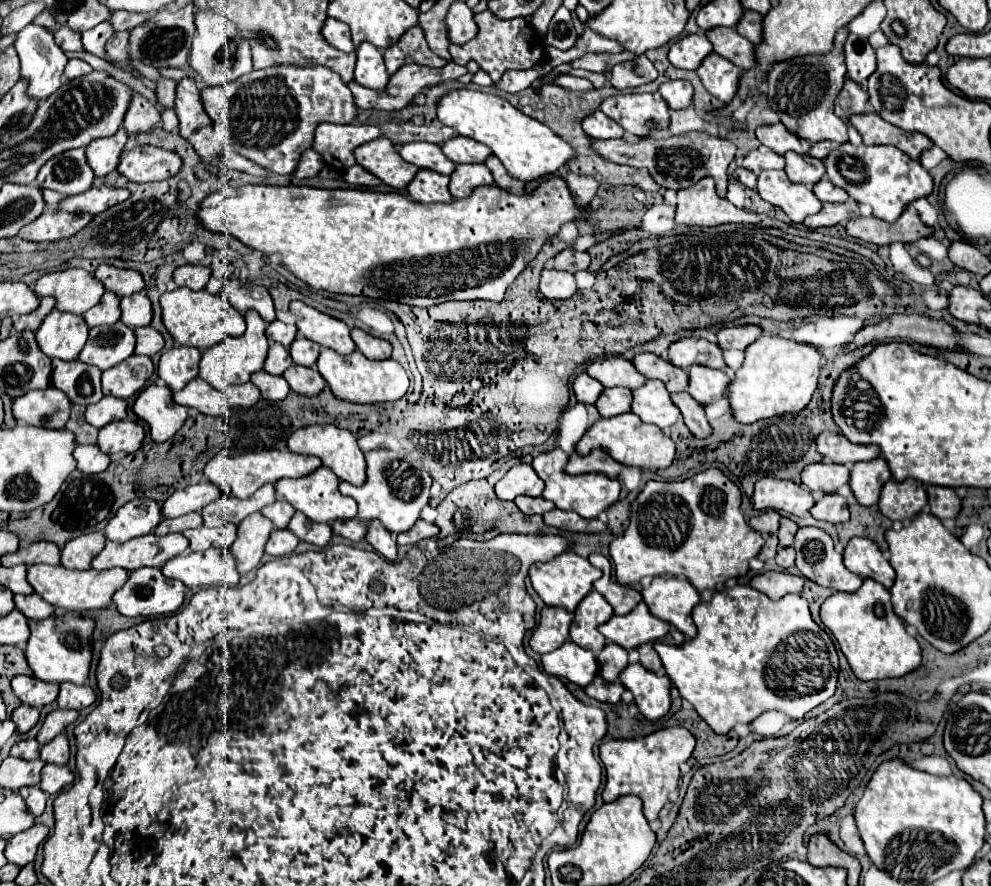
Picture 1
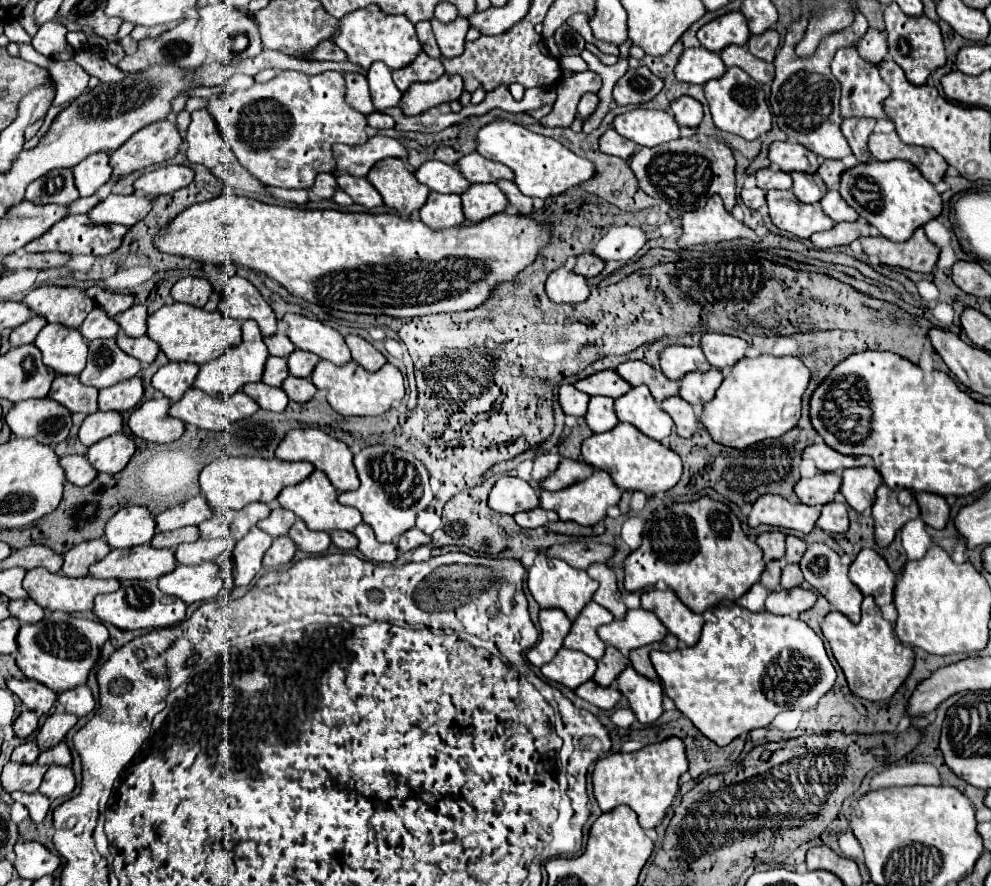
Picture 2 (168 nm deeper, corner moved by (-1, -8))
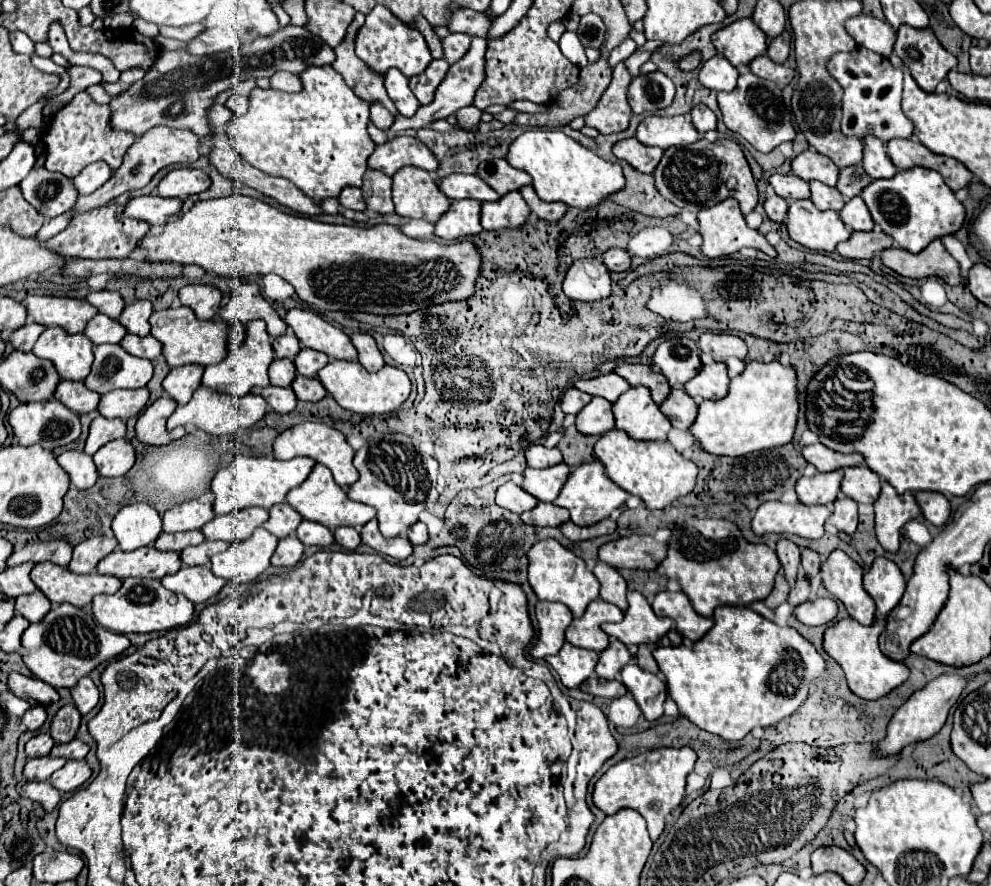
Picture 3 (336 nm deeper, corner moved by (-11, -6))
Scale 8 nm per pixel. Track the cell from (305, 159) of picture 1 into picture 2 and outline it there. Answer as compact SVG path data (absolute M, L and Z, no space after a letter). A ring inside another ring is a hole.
M319 174L317 180L315 180L315 186L311 188L311 194L315 198L321 198L321 200L331 200L335 190L337 190L335 176L331 176L331 174Z

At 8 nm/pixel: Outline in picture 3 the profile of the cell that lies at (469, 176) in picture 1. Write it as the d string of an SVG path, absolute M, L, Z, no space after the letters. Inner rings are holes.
M515 190L501 196L497 202L481 204L481 226L485 230L515 228L525 224L527 214L529 214L529 206L521 198L521 194Z

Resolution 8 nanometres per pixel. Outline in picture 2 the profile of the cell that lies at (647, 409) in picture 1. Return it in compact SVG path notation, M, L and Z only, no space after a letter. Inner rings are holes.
M647 386L631 388L615 400L615 414L619 422L633 424L639 432L653 440L663 440L673 432L673 420L659 408Z

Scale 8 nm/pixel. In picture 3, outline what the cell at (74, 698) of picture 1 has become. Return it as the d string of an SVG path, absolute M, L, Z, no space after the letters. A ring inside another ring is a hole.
M89 676L81 678L79 684L75 688L71 688L71 696L73 696L73 702L81 714L87 714L99 702L99 690Z

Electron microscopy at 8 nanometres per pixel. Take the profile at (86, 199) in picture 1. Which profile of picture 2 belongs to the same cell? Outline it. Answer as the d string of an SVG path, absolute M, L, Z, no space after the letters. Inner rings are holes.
M109 194L103 202L99 202L91 212L91 220L95 224L125 224L133 226L139 220L143 220L151 212L151 198L139 198L135 194L131 196L115 196Z

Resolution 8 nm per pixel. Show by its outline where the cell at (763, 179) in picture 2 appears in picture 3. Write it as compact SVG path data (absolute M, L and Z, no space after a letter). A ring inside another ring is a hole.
M771 174L769 184L787 202L793 202L799 198L809 198L809 182L801 182L801 178L793 176L793 174Z

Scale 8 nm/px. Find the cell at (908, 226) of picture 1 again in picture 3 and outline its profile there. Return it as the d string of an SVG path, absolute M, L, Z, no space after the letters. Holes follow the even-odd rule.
M933 240L921 254L909 254L903 248L891 246L889 250L881 252L881 260L885 266L895 270L901 276L909 278L927 278L927 276L939 276L947 284L959 284L959 264L957 260L945 250L941 240Z

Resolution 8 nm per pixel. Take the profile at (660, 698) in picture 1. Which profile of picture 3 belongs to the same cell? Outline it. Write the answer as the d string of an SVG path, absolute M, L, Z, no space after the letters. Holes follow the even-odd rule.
M627 664L621 670L621 682L633 694L647 720L657 720L659 716L663 716L667 686L659 676L641 670L637 664Z

